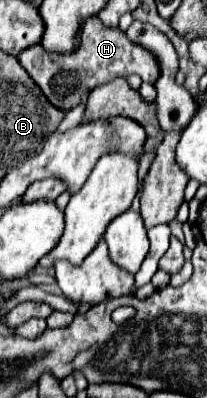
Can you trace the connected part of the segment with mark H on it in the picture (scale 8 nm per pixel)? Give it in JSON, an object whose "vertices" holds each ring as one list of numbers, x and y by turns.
{"vertices":[[96,16,84,22,80,30,80,44,72,54,50,54,42,46,32,46,24,50,18,56,18,60,32,76,32,80,40,86,48,102,52,102,52,106,64,112,76,108,84,92,92,92,92,88,110,82,118,76,126,78,130,74,138,74,144,82,150,84,154,84,160,76,160,66,156,62,156,56,150,50,130,42,126,34,120,32,118,28,106,28]]}

